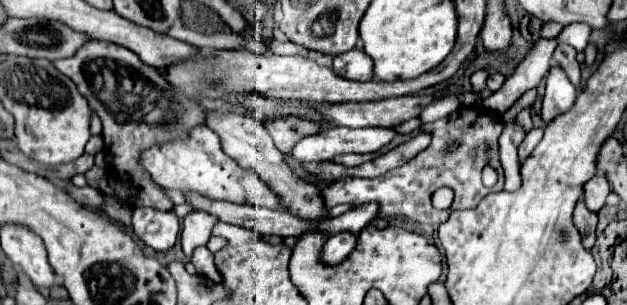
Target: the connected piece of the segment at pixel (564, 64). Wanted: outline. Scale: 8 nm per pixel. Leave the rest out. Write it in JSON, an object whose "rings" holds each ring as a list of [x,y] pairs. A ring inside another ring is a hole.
{"rings":[[[558,45],[554,51],[554,59],[558,67],[566,69],[570,83],[574,83],[574,87],[580,91],[582,85],[580,85],[580,65],[576,61],[576,49],[570,45]]]}

